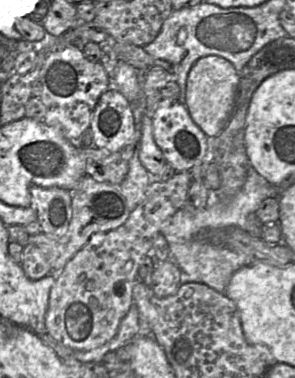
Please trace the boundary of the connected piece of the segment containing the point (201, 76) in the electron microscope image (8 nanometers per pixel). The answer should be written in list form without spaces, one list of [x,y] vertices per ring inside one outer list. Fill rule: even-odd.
[[[217,55],[199,57],[191,66],[186,81],[186,108],[193,122],[207,137],[220,134],[234,106],[239,73],[225,58]]]

